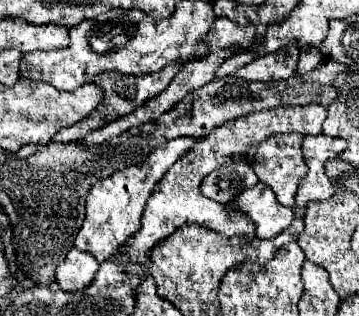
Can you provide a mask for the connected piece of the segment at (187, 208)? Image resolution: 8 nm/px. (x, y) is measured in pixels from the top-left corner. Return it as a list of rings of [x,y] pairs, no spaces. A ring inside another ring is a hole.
[[[308,104],[308,106],[290,106],[290,108],[274,108],[274,110],[266,110],[266,112],[254,112],[250,116],[238,118],[234,122],[226,122],[218,128],[214,128],[210,134],[201,138],[200,142],[194,146],[194,150],[190,150],[190,154],[186,154],[186,158],[180,158],[166,174],[164,178],[158,182],[158,186],[154,186],[150,200],[144,208],[142,220],[140,220],[140,230],[138,234],[132,234],[120,248],[118,254],[122,254],[122,258],[128,258],[130,262],[138,264],[144,272],[150,270],[150,252],[158,246],[158,242],[162,242],[164,238],[172,236],[180,226],[186,224],[198,224],[198,226],[206,226],[208,230],[214,230],[226,238],[230,236],[246,236],[248,240],[256,238],[256,230],[254,230],[254,222],[244,216],[240,210],[228,210],[224,204],[218,204],[210,198],[204,198],[204,194],[200,192],[200,182],[212,170],[228,162],[242,160],[245,155],[245,161],[251,161],[257,152],[258,146],[264,138],[270,138],[274,134],[282,134],[282,132],[298,132],[298,134],[322,134],[322,124],[326,120],[326,108],[320,104]]]

